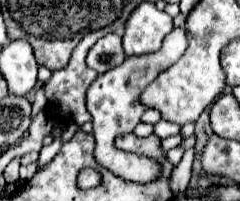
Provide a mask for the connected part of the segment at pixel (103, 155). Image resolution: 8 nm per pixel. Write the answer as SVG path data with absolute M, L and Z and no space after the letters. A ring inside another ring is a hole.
M175 28L169 36L165 36L161 50L147 54L147 56L127 56L123 64L119 64L117 68L111 68L105 74L99 74L99 78L89 86L87 108L93 116L95 160L103 168L109 168L109 172L113 172L115 176L121 176L123 180L129 180L135 184L149 184L149 182L157 180L157 176L161 176L161 164L157 164L155 160L149 160L145 155L121 152L117 146L114 146L114 140L115 136L119 136L123 132L131 132L139 124L143 112L147 110L139 102L141 92L159 76L159 72L163 72L173 62L177 62L181 58L181 54L185 52L185 48L187 48L185 30ZM131 168L133 168L133 172L131 172Z

